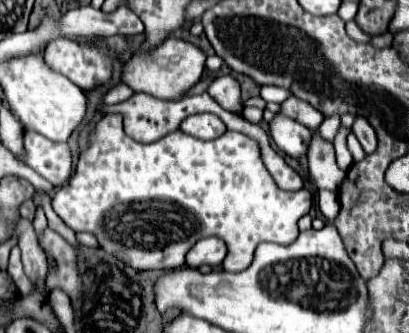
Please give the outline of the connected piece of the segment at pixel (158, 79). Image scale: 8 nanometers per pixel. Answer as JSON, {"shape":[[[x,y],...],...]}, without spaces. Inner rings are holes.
{"shape":[[[167,38],[155,50],[137,52],[127,62],[121,62],[121,82],[135,92],[145,92],[161,100],[181,100],[199,82],[205,68],[205,52],[197,46]]]}

